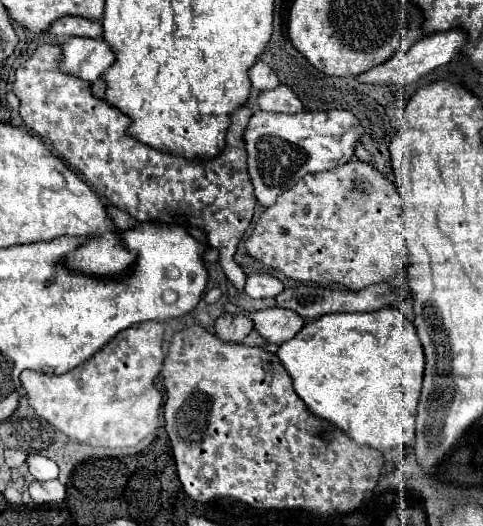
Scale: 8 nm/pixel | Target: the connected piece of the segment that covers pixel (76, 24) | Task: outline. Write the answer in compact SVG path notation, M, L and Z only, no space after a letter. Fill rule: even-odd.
M62 17L54 21L50 33L56 37L102 37L102 25L98 21L84 21L82 17Z

